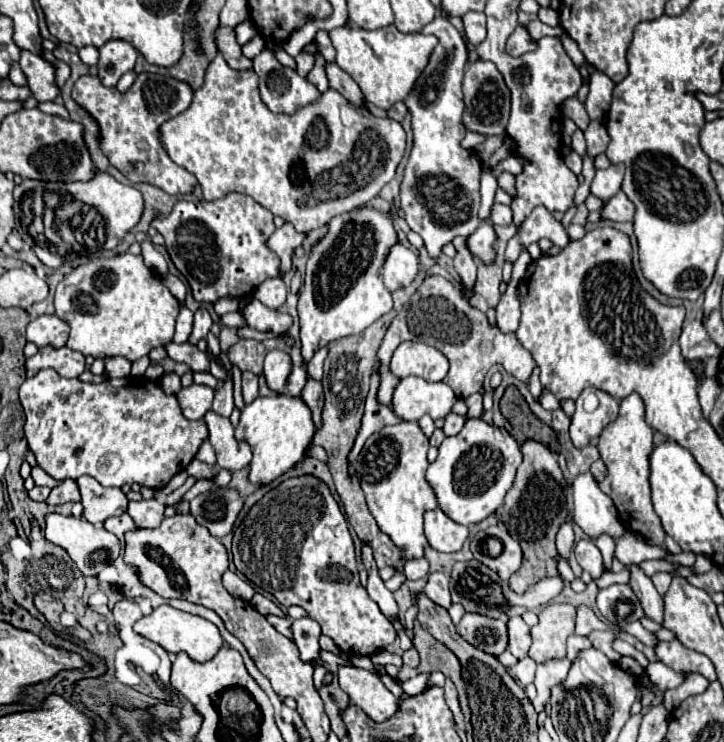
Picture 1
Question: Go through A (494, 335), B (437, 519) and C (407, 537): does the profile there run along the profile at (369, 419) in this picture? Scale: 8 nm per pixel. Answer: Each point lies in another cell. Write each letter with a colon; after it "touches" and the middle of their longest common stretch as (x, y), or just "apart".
A: touches (377, 388)
B: apart
C: touches (366, 441)

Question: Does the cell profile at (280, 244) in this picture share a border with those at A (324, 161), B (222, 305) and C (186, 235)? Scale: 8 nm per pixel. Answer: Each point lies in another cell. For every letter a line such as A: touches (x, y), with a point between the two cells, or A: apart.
A: touches (294, 228)
B: apart
C: touches (274, 251)

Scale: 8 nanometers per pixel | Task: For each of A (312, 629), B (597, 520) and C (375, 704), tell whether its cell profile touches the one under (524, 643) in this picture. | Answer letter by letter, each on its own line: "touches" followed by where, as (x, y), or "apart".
A: apart
B: apart
C: apart

